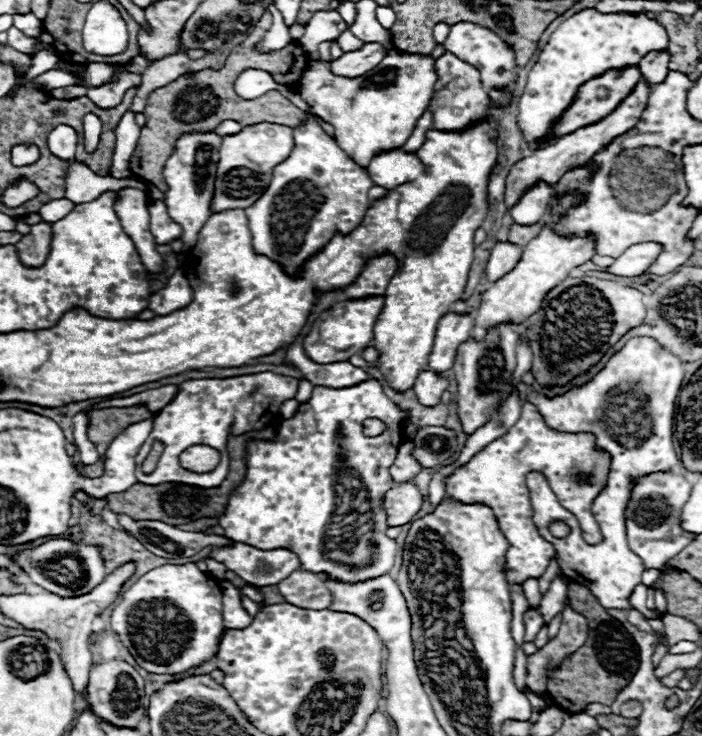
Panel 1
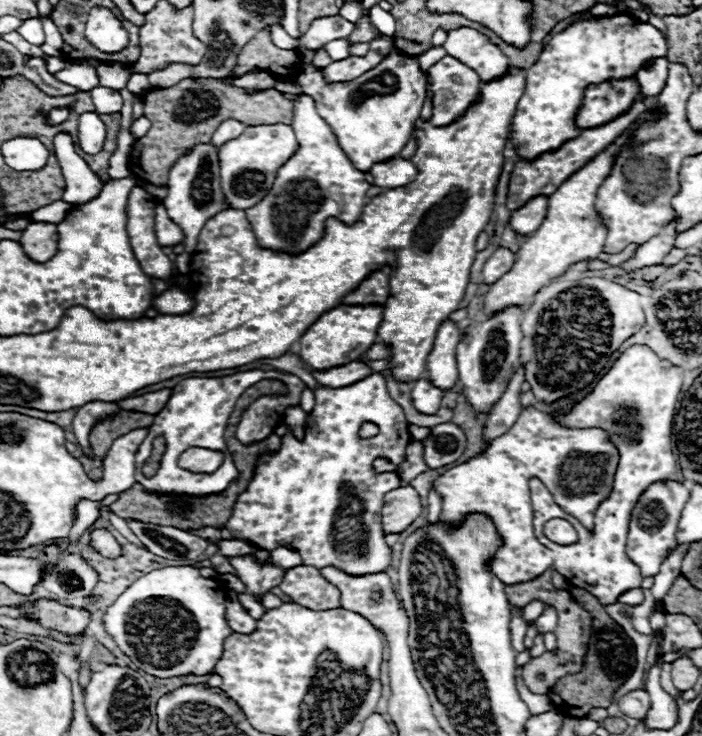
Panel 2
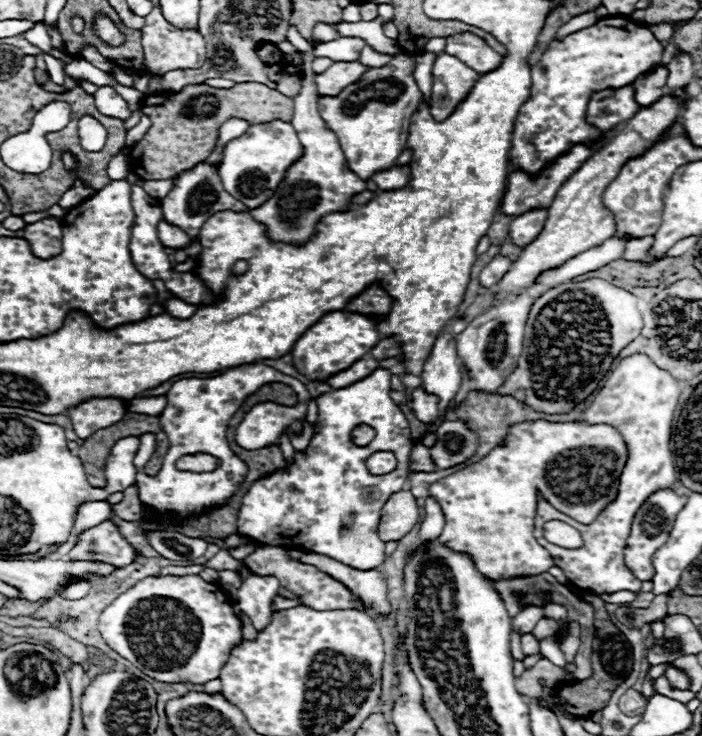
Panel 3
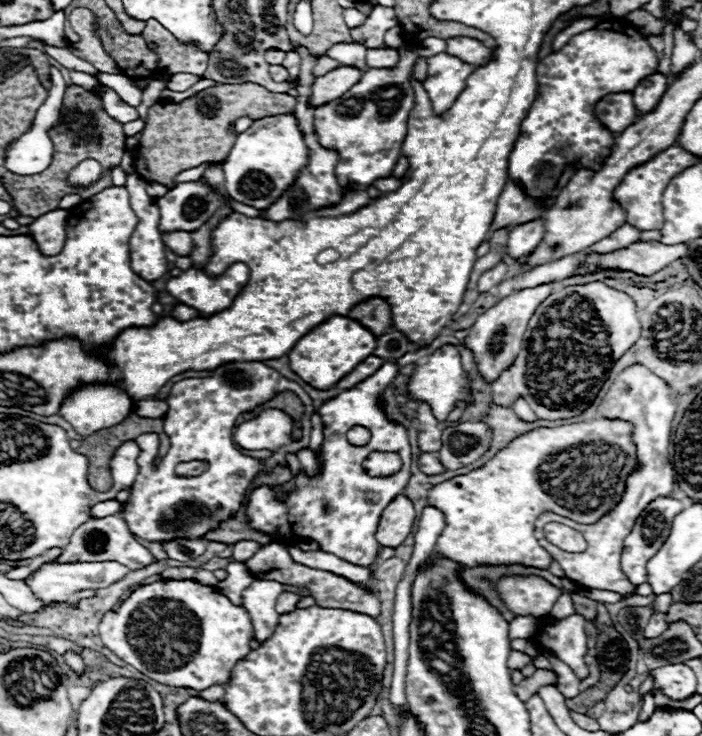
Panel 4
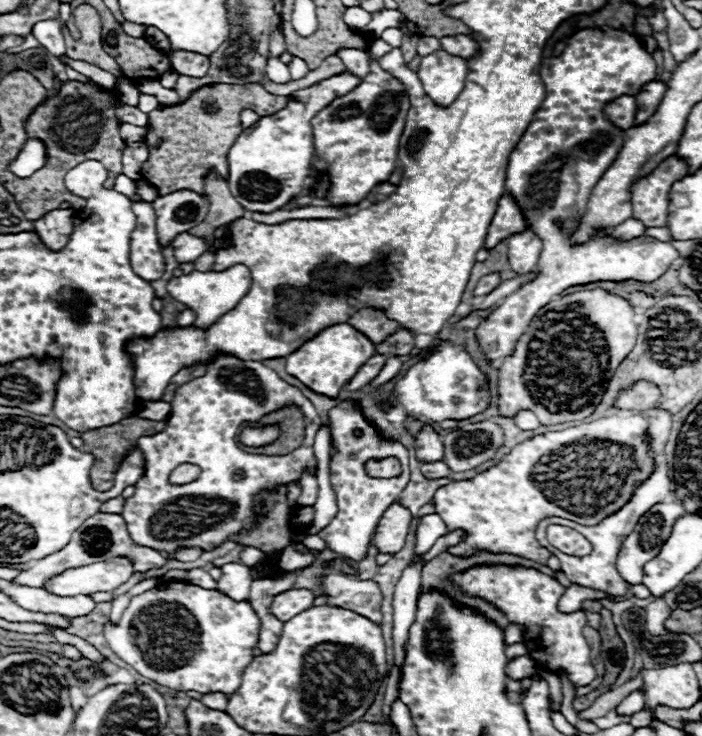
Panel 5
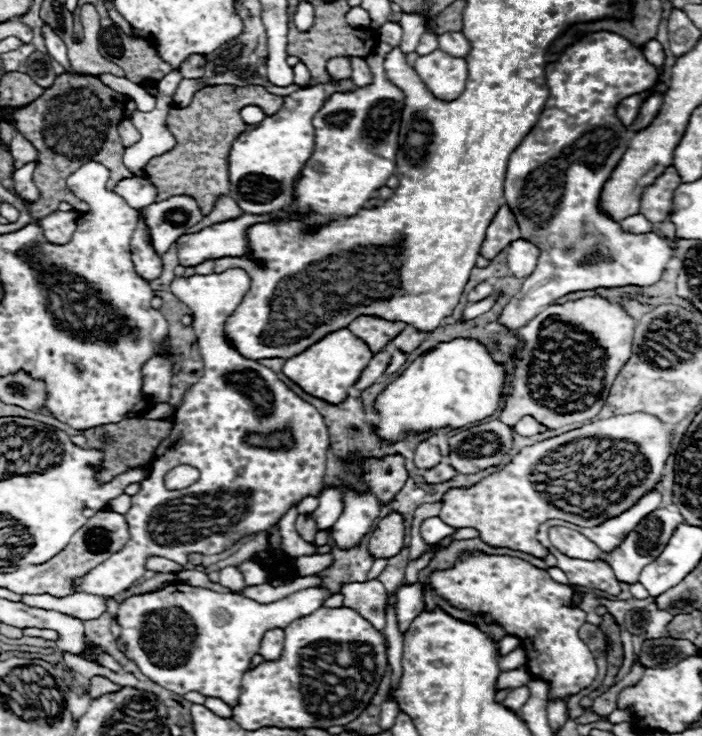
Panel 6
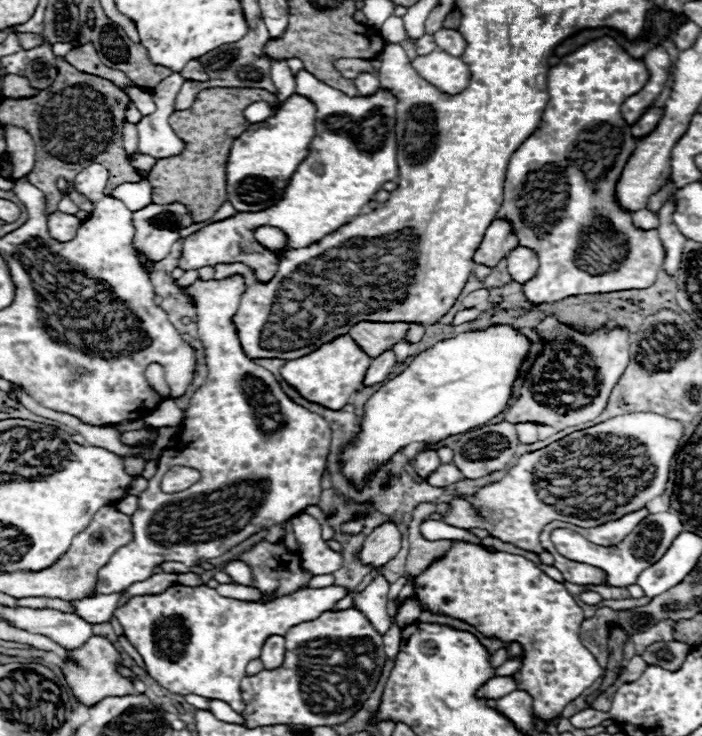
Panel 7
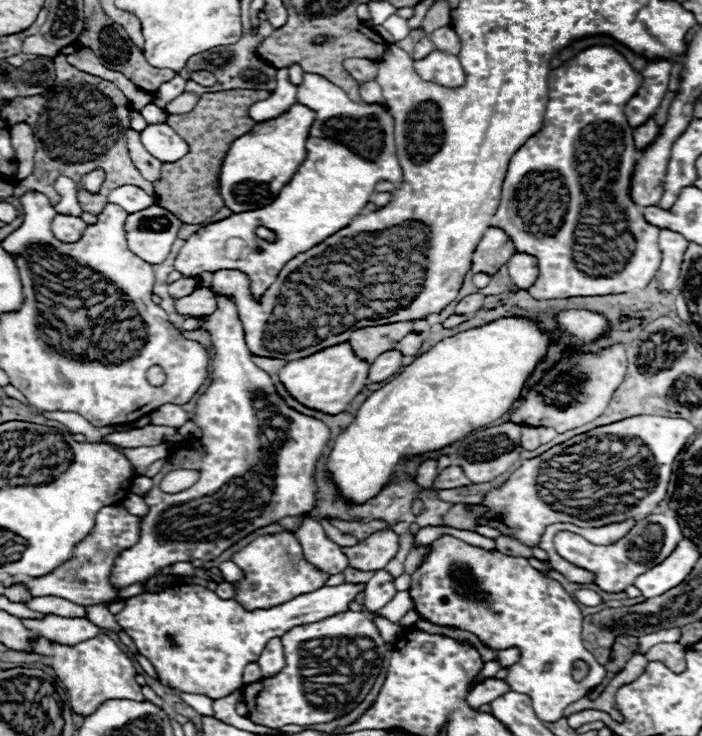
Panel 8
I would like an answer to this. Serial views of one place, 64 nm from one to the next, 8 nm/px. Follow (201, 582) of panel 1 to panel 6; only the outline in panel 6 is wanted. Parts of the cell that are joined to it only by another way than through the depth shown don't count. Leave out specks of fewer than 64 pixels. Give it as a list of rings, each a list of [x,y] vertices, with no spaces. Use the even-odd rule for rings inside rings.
[[[174,582],[158,592],[132,596],[120,604],[118,620],[122,630],[120,638],[116,638],[116,646],[128,660],[138,666],[144,676],[148,676],[162,688],[172,690],[176,694],[198,692],[202,696],[216,696],[222,698],[228,706],[234,706],[240,696],[242,674],[248,670],[252,656],[258,654],[260,638],[264,636],[264,632],[268,628],[286,628],[292,620],[312,614],[316,608],[322,606],[322,600],[328,596],[330,594],[320,588],[304,588],[276,602],[258,604],[244,596],[220,594],[208,588]]]

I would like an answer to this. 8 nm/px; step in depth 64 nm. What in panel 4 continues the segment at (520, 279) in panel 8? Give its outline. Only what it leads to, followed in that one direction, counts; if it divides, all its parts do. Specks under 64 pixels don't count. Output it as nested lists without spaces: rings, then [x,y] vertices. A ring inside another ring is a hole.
[[[536,218],[536,220],[514,226],[508,238],[508,254],[516,260],[528,256],[528,252],[536,248],[542,236],[544,236],[544,218]]]

